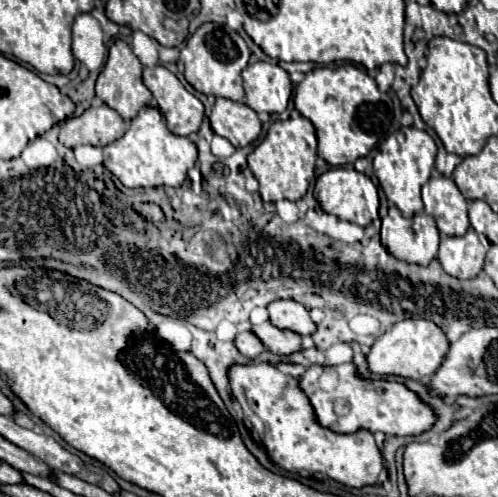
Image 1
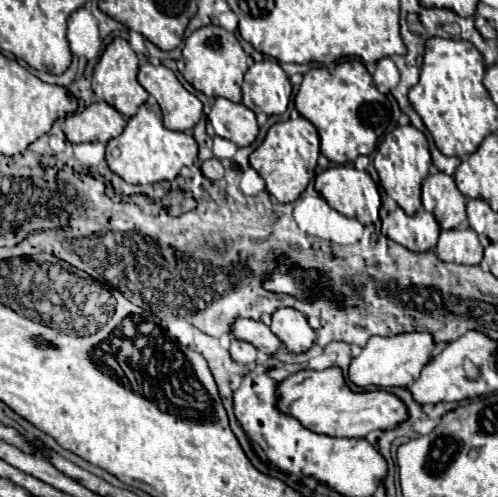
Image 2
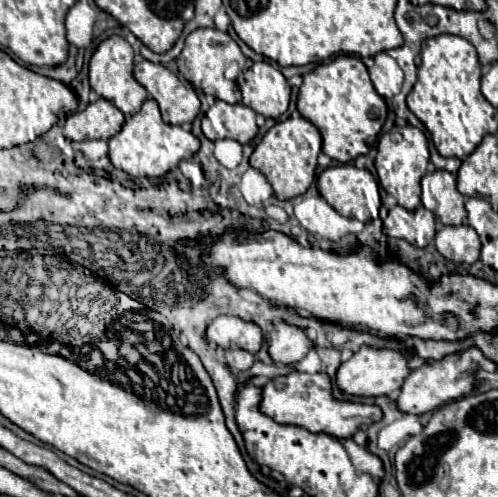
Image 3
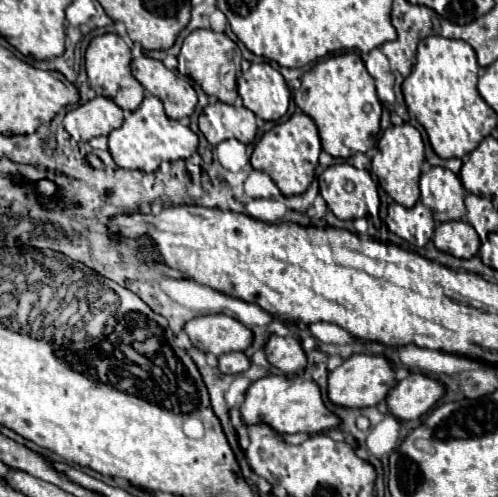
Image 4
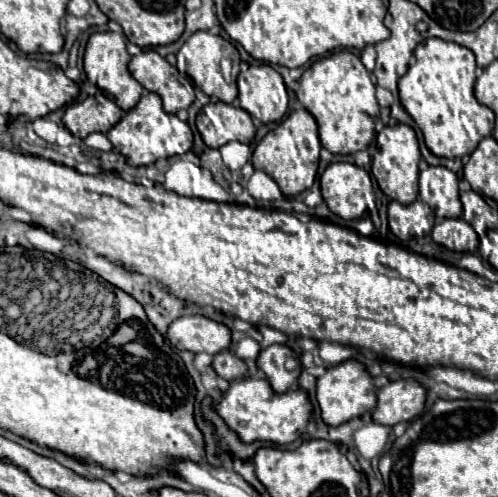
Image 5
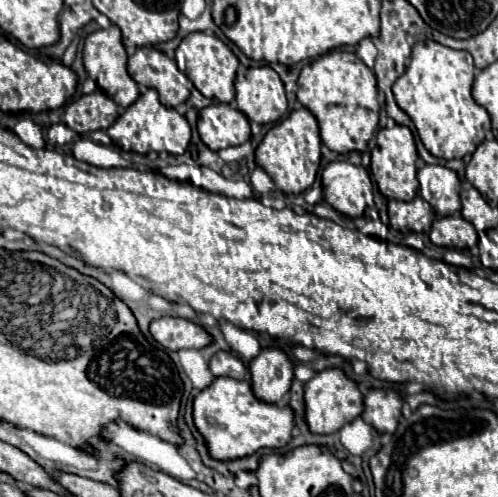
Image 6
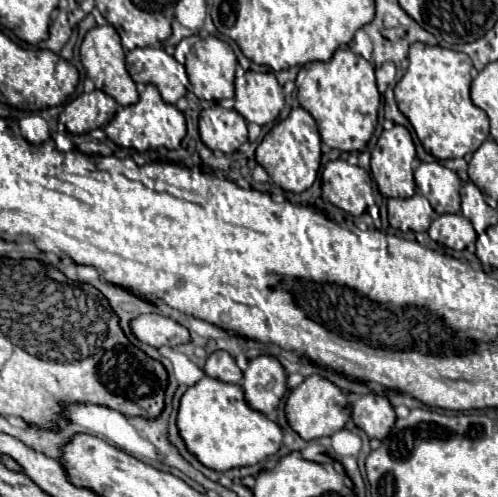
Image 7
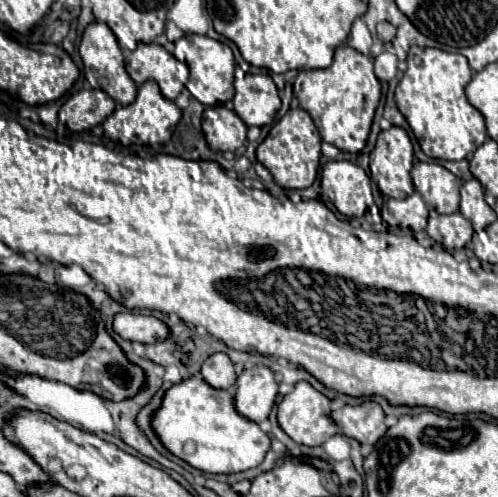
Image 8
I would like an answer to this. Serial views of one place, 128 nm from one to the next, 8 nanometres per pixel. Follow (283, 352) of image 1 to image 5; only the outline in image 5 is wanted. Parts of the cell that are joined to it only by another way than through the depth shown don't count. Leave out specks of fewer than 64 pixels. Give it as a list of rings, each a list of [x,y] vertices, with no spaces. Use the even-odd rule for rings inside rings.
[[[182,316],[168,328],[168,340],[178,350],[218,354],[232,344],[232,332],[226,324],[210,320],[206,316]]]

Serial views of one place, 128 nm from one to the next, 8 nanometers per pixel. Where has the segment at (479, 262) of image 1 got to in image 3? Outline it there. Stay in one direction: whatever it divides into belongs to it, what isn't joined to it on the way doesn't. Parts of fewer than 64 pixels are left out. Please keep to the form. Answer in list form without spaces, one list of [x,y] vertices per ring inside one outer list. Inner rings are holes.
[[[444,226],[436,234],[436,250],[450,262],[472,264],[480,258],[480,240],[468,226]]]

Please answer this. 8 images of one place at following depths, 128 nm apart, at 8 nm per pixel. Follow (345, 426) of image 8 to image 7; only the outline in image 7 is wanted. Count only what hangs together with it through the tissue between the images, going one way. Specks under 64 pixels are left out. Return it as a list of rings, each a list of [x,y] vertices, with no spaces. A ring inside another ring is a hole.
[[[366,394],[352,402],[352,420],[358,428],[362,428],[370,438],[384,440],[396,422],[394,408],[386,396]]]

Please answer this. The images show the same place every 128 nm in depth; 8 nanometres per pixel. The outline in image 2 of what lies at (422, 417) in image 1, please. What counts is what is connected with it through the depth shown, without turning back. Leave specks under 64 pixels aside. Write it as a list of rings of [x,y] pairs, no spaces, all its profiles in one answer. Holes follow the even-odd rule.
[[[338,366],[326,368],[322,372],[316,370],[300,370],[286,380],[278,384],[278,408],[290,416],[294,416],[302,426],[310,428],[312,432],[318,434],[328,434],[328,436],[346,436],[346,438],[364,438],[372,430],[388,430],[388,428],[398,428],[402,422],[408,420],[408,408],[406,404],[394,396],[388,390],[368,390],[368,392],[354,392],[346,380],[344,374]]]

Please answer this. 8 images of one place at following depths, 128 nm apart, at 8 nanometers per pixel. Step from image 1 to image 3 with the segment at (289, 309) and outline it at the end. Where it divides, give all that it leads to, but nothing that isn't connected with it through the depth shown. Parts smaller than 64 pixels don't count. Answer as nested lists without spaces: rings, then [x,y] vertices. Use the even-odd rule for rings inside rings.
[[[278,322],[274,324],[270,338],[268,338],[268,350],[274,362],[278,364],[296,364],[300,362],[308,350],[312,348],[312,342],[308,340],[306,332],[294,324]]]

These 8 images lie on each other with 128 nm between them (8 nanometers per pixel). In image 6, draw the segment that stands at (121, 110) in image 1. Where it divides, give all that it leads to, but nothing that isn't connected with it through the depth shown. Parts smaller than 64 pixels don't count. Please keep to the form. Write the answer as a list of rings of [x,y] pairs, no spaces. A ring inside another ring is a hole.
[[[110,26],[108,30],[92,32],[84,42],[82,54],[84,54],[84,68],[86,68],[88,76],[98,84],[98,88],[102,92],[112,96],[112,100],[116,100],[116,104],[120,104],[122,108],[128,108],[130,104],[136,102],[140,92],[138,92],[136,82],[126,72],[126,58],[128,56],[126,56],[126,48],[122,44],[122,34],[120,34],[118,26]]]

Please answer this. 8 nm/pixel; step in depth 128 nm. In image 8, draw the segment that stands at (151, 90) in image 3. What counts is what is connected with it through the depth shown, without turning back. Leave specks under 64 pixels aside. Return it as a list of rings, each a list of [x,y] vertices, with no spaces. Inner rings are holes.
[[[156,42],[138,44],[138,48],[128,54],[126,70],[136,84],[154,80],[168,100],[176,100],[188,82],[188,66]]]

